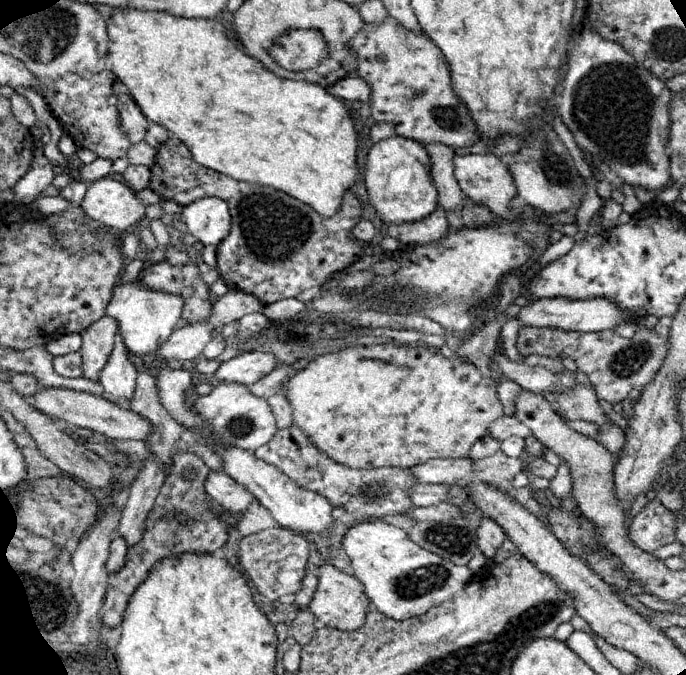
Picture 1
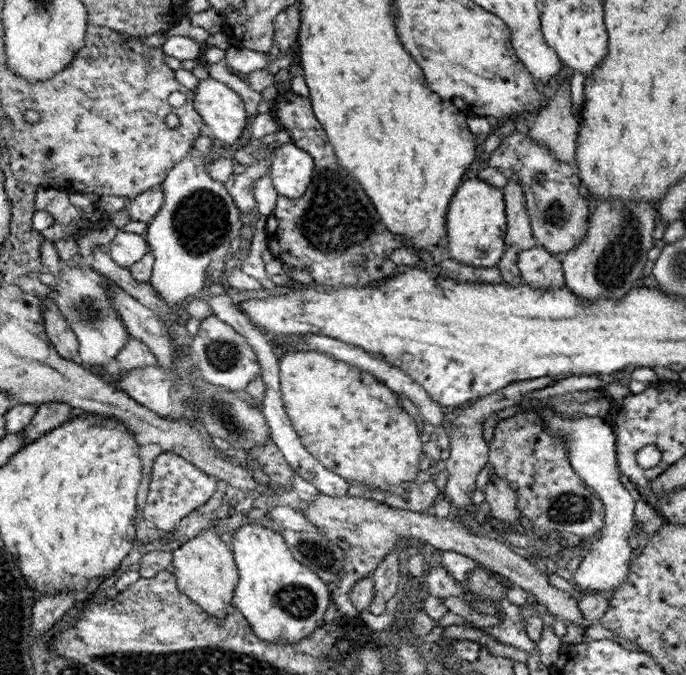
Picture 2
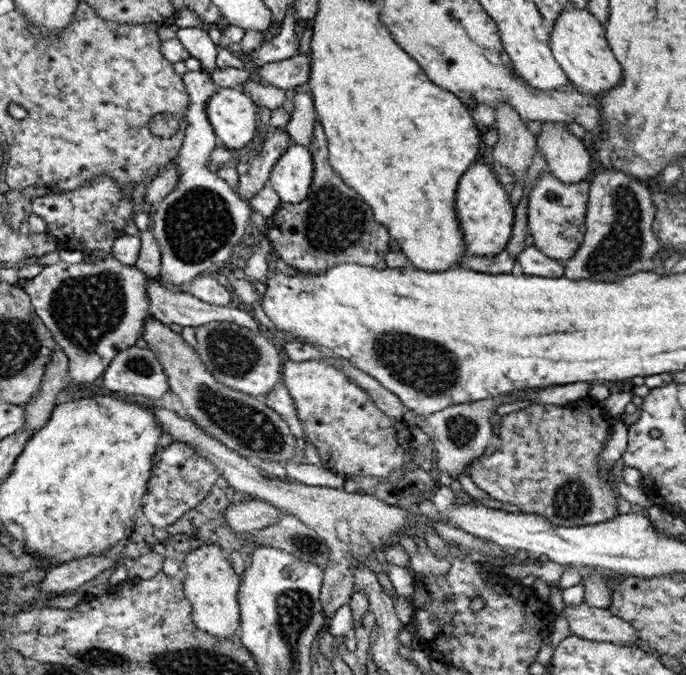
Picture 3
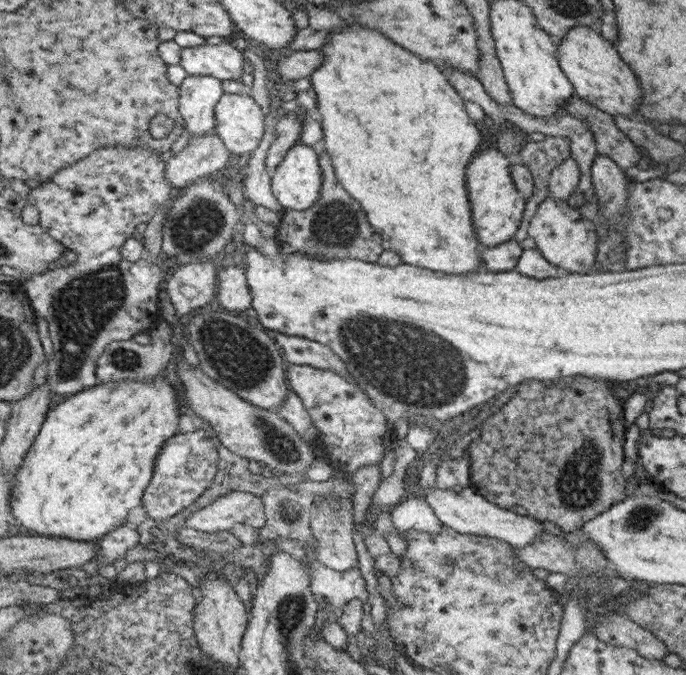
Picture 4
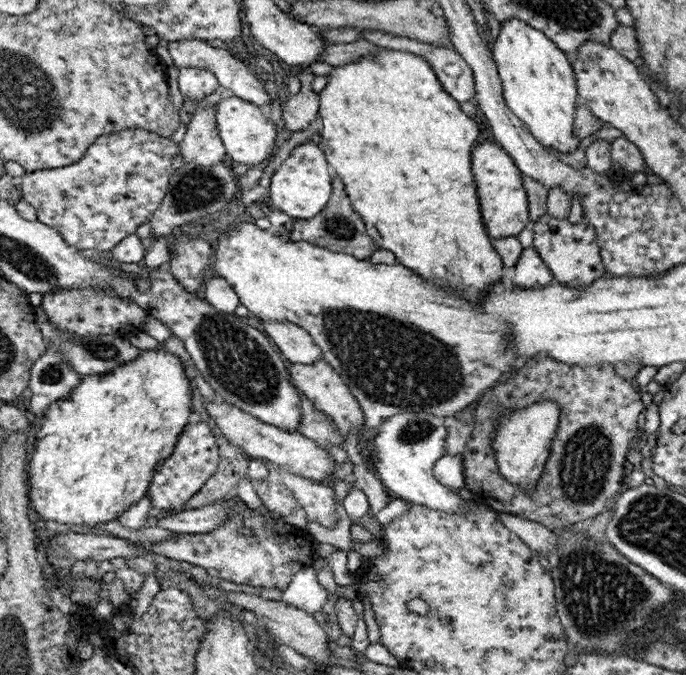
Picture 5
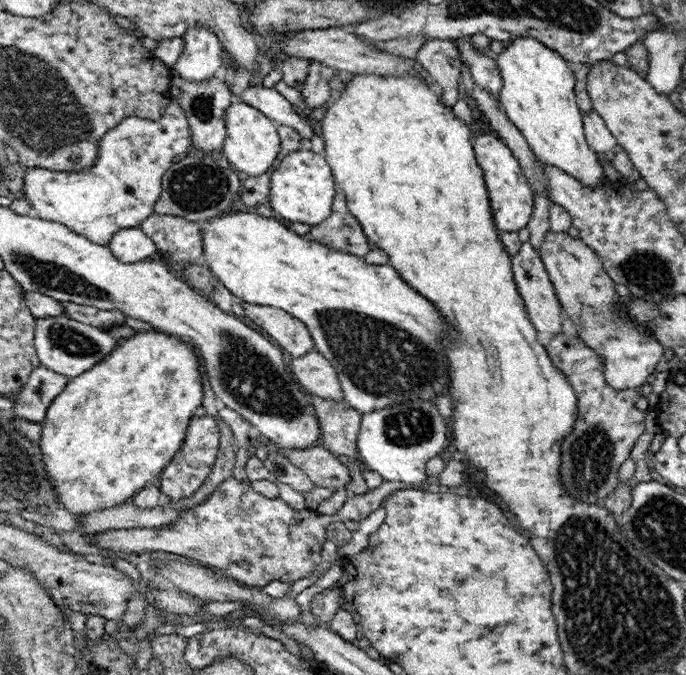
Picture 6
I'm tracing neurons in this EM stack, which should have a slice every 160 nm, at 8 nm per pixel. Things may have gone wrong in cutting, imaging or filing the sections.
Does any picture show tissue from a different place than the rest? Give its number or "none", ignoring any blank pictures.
none

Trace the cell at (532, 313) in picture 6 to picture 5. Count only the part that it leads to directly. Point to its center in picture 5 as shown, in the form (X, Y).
(531, 273)

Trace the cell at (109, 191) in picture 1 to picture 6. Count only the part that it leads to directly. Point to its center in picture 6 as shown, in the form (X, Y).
(252, 147)

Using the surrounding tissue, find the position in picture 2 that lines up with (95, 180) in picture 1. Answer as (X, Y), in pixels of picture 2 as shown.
(212, 75)

